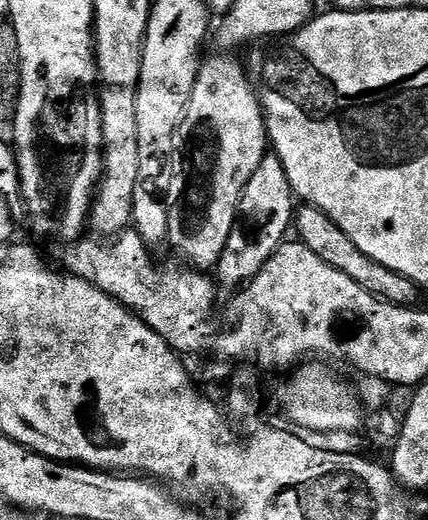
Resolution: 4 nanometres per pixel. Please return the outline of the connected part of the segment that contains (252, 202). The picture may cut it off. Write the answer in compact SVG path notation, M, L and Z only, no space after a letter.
M267 153L260 165L256 165L252 181L244 185L244 193L238 202L238 222L234 224L228 245L224 245L224 253L218 259L217 282L233 289L249 283L287 238L286 230L291 230L295 218L296 196L288 181L288 173L284 173L284 165L278 155Z

